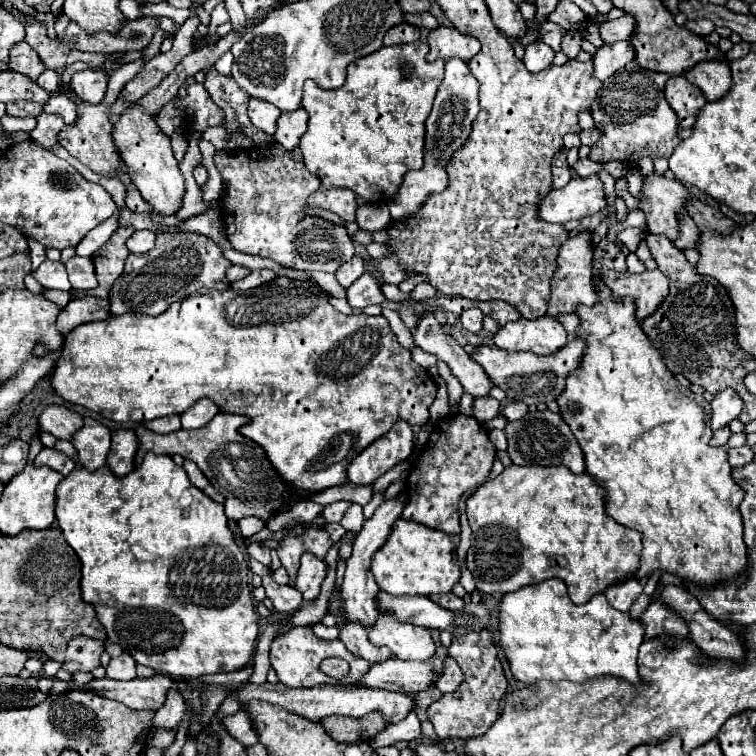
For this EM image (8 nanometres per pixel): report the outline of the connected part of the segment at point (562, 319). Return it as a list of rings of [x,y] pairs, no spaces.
[[[575,313],[561,314],[557,320],[564,326],[569,336],[576,335],[576,329],[580,324],[580,319]]]

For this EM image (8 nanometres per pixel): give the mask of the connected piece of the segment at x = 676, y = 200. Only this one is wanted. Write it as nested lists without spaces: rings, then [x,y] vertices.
[[[660,174],[644,176],[640,210],[646,216],[648,232],[662,234],[670,240],[678,238],[678,212],[686,206],[690,192],[678,182],[668,180]]]

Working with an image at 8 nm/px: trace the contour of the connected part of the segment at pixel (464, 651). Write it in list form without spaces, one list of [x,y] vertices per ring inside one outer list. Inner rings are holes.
[[[488,630],[470,632],[470,634],[454,634],[452,644],[448,648],[450,656],[458,662],[464,672],[464,682],[454,694],[444,694],[428,708],[428,720],[434,724],[436,736],[444,738],[474,738],[482,736],[498,718],[500,698],[506,692],[506,676],[502,664],[498,660],[496,646],[492,642],[492,634]]]

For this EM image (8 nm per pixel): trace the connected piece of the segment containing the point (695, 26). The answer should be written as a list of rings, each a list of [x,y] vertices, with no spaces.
[[[698,18],[698,20],[688,20],[688,22],[686,22],[686,28],[688,28],[690,32],[698,34],[698,36],[706,36],[706,34],[710,34],[716,26],[714,26],[710,20],[706,20],[706,18]]]

